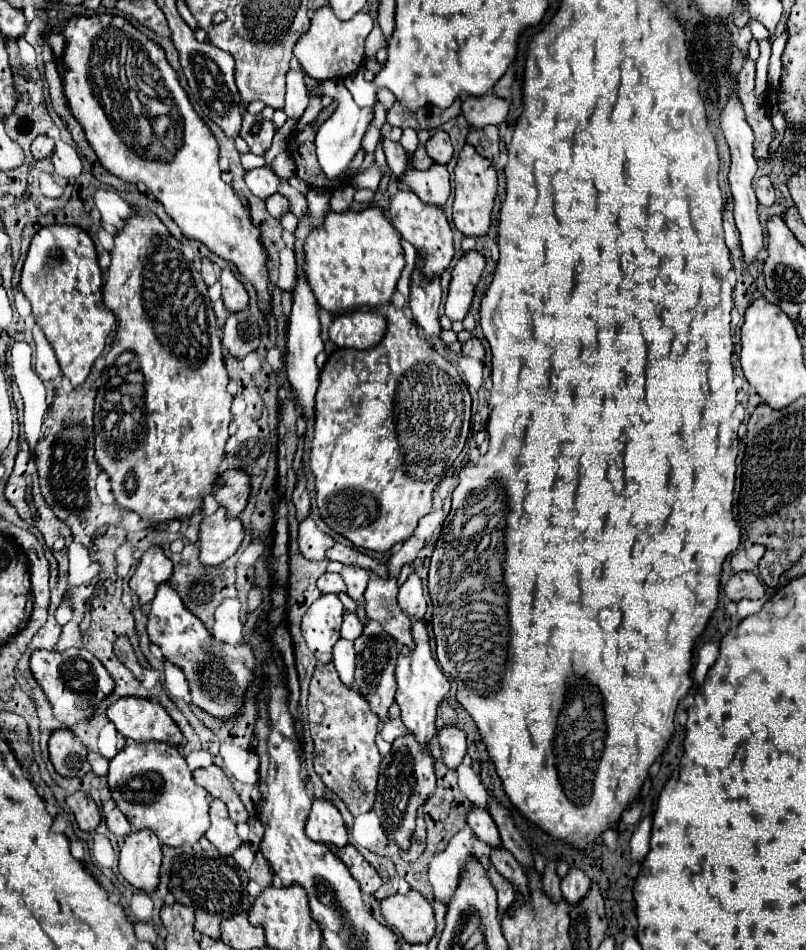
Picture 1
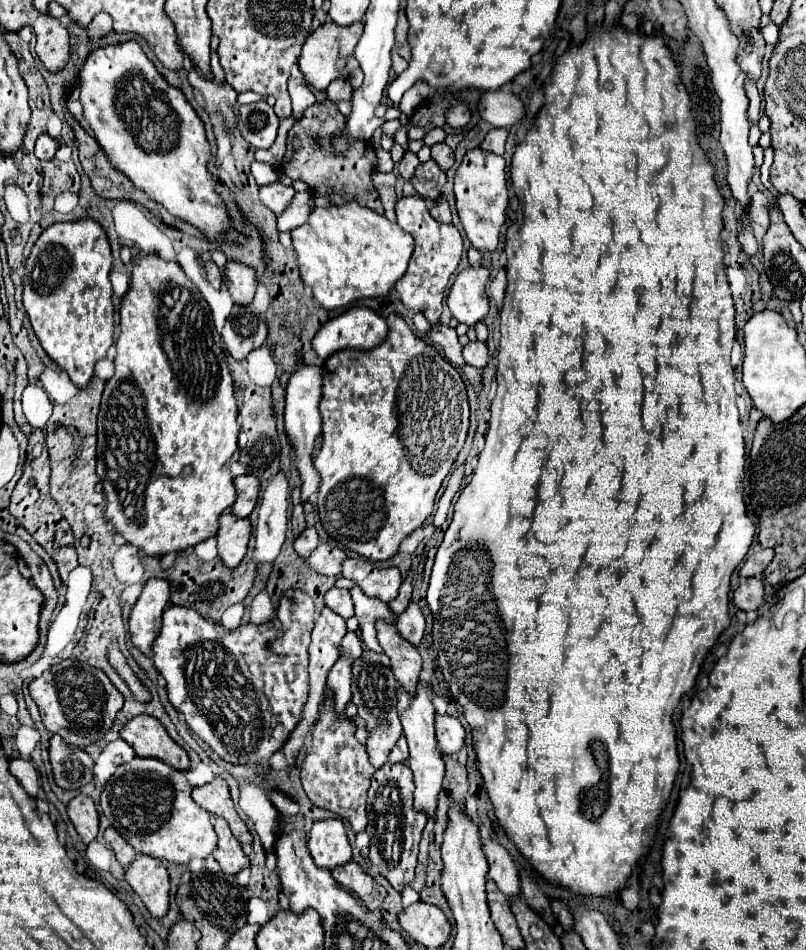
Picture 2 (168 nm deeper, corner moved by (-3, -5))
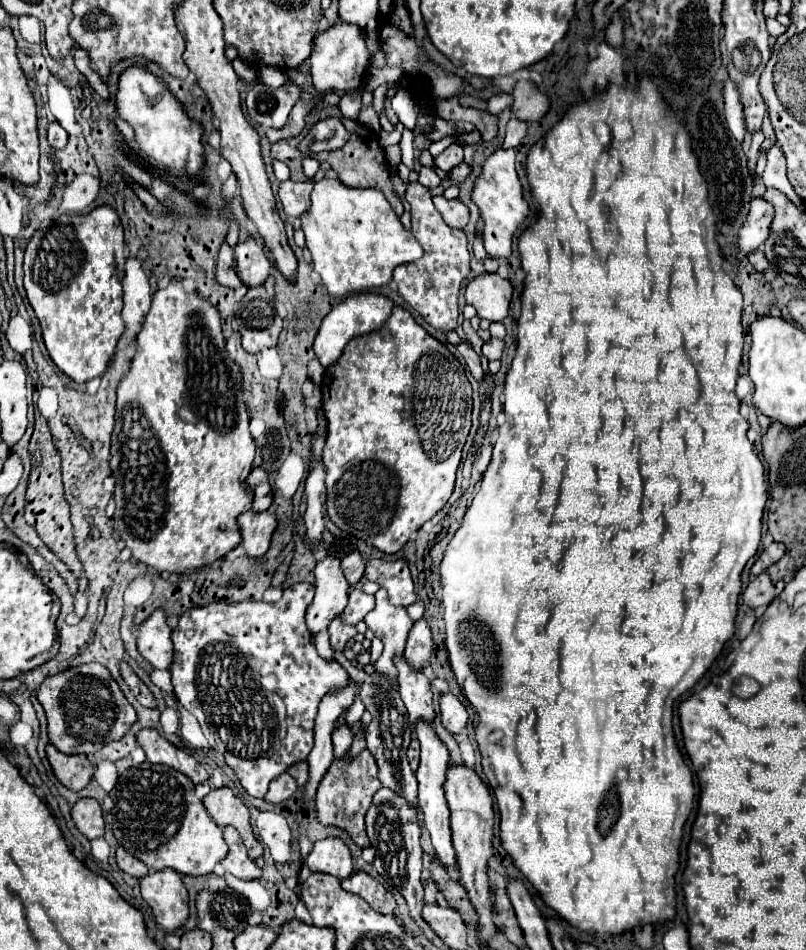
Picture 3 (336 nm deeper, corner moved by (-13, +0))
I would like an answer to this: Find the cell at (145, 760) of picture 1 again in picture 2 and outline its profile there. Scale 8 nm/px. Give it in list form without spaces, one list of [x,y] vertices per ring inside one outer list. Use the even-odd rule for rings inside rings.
[[[135,757],[129,763],[117,767],[115,775],[109,779],[101,793],[101,809],[109,823],[141,853],[165,859],[171,863],[189,863],[191,857],[207,857],[217,845],[217,833],[213,831],[211,815],[203,807],[197,807],[191,799],[191,785],[183,771],[161,763],[161,759],[141,759]]]

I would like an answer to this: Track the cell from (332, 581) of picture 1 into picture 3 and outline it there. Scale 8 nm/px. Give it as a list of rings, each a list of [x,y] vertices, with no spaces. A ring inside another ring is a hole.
[[[355,588],[349,594],[349,604],[347,604],[345,612],[341,614],[341,618],[343,618],[345,624],[357,626],[369,614],[371,608],[375,608],[375,598],[369,596],[369,594],[365,594],[361,588]]]

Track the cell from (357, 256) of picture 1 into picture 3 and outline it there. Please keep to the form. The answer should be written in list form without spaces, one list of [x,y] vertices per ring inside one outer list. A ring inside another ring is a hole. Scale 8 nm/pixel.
[[[323,178],[315,184],[311,208],[301,216],[301,224],[313,256],[313,268],[333,298],[385,286],[397,266],[423,256],[423,248],[415,236],[401,226],[399,216],[381,190],[347,188],[337,178]]]

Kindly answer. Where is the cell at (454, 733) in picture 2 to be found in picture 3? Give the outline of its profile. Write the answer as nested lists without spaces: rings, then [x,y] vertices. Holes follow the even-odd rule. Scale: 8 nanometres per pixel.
[[[451,692],[441,696],[439,706],[441,706],[441,722],[443,722],[443,726],[451,734],[461,732],[465,728],[465,724],[467,724],[467,718],[469,718],[465,706]]]

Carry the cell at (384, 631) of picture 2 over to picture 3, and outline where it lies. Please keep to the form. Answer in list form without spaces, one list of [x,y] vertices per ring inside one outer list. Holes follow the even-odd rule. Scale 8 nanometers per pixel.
[[[397,658],[395,664],[399,670],[399,678],[397,678],[399,694],[407,708],[407,720],[409,720],[411,730],[415,728],[417,720],[431,724],[435,718],[435,710],[433,710],[433,700],[431,700],[433,694],[431,694],[429,678],[423,672],[411,670],[405,658]]]

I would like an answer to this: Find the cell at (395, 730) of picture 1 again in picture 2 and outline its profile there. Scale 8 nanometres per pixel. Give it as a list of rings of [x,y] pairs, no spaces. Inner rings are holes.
[[[401,735],[401,739],[395,743],[395,749],[389,753],[389,761],[407,761],[409,757],[409,747],[405,743],[405,737]]]

